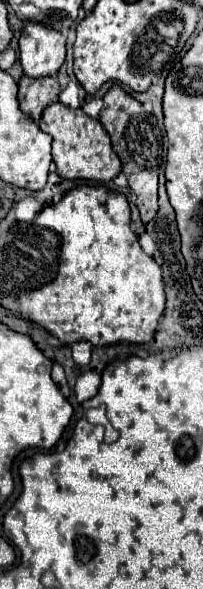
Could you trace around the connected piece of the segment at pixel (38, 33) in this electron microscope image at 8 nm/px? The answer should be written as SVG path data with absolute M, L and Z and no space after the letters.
M27 21L19 37L19 59L27 77L55 77L65 63L65 37Z

